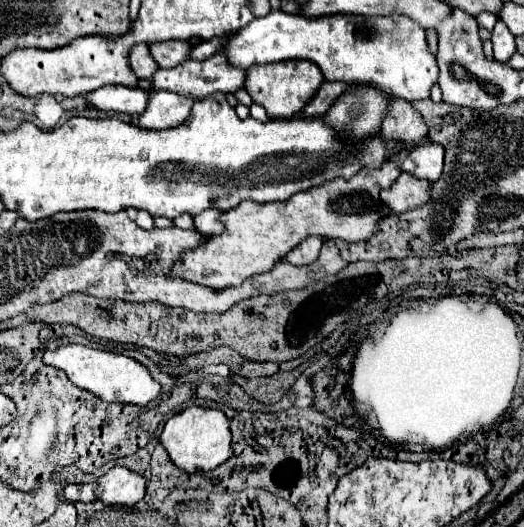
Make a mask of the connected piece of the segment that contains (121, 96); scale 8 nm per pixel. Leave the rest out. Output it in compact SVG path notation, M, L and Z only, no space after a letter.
M105 85L93 93L83 95L87 105L97 111L113 111L113 113L129 113L139 115L147 107L149 93L137 89L129 89L125 85Z

